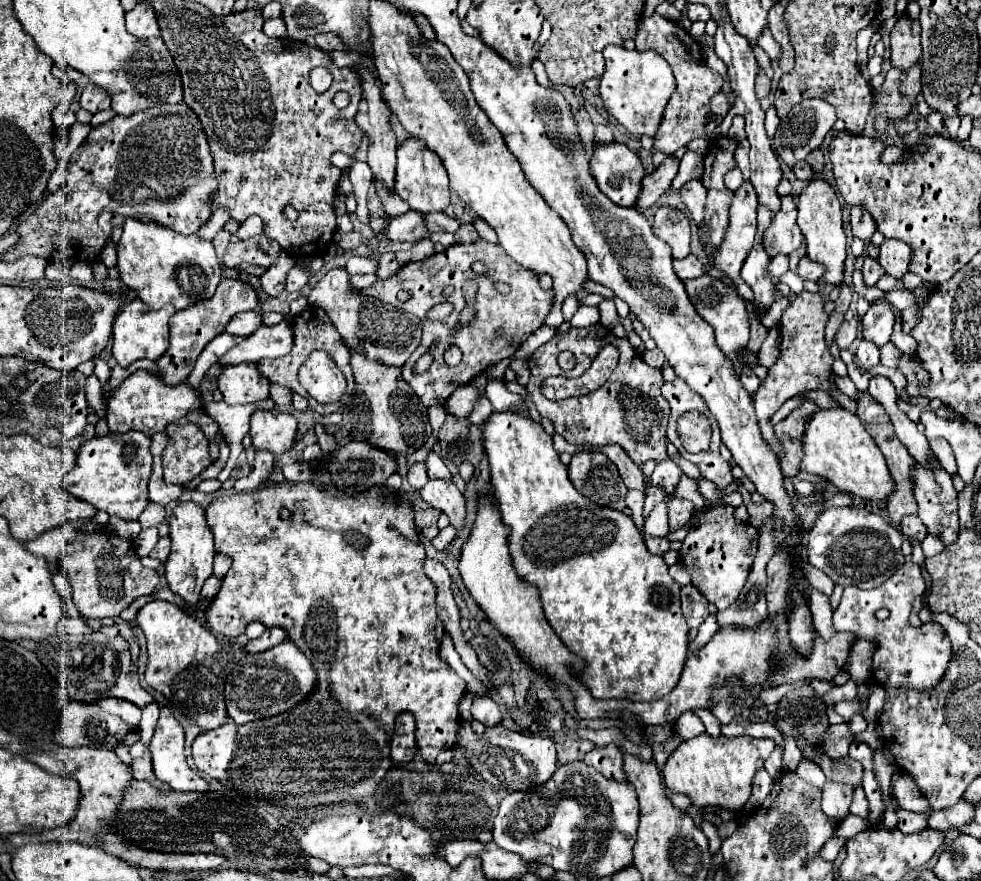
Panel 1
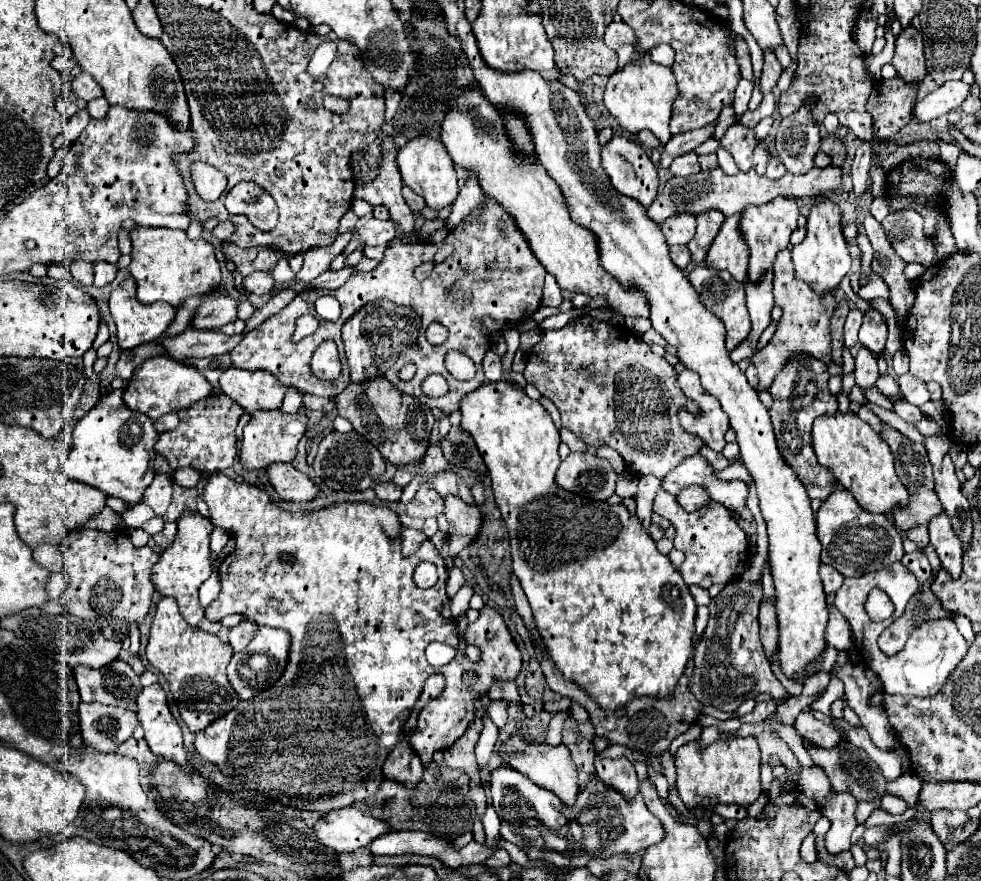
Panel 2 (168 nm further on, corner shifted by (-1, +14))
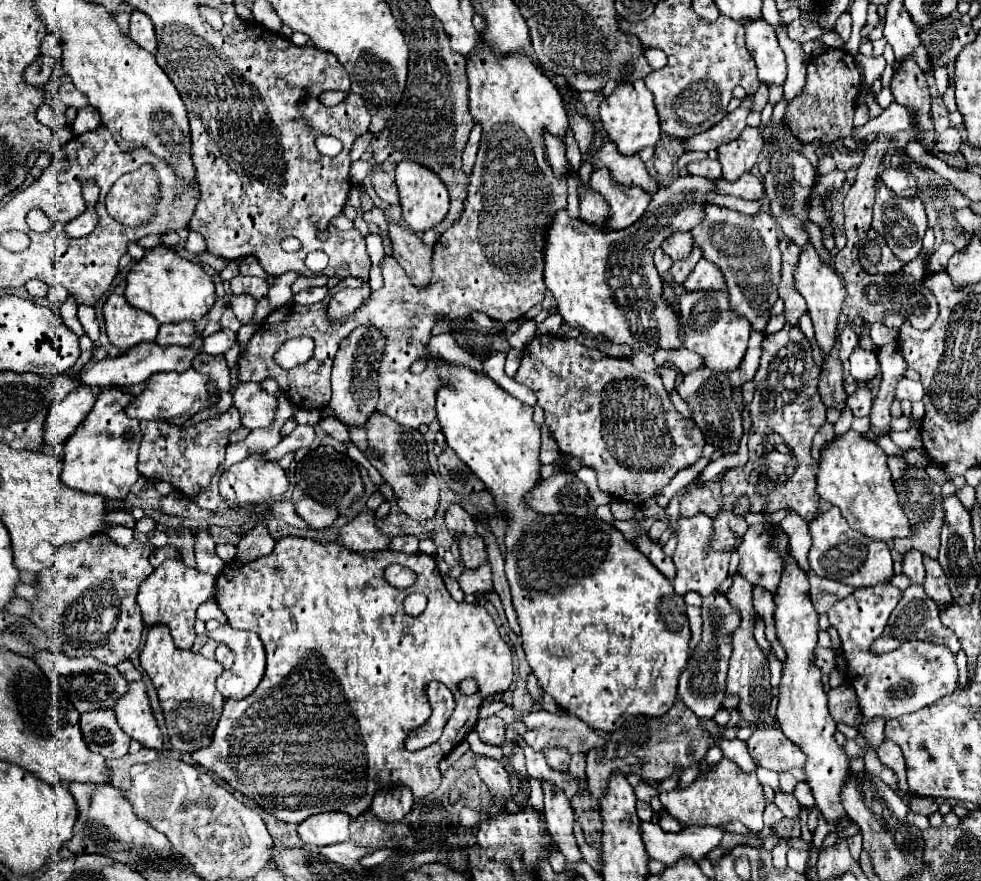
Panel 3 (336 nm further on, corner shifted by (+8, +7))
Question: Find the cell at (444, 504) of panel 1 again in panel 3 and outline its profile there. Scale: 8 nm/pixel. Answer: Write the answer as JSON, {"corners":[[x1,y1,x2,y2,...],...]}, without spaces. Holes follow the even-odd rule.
{"corners":[[455,535,459,553,463,555,465,567,477,567,487,559,487,549,481,537,469,537,469,535]]}

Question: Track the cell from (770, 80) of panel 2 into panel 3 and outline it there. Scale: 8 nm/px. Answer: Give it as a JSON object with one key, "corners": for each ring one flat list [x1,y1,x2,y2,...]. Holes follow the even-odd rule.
{"corners":[[761,83,759,89,757,89,757,93,753,95,751,111,761,111,765,107,765,103,767,103,767,87,765,87,765,83]]}

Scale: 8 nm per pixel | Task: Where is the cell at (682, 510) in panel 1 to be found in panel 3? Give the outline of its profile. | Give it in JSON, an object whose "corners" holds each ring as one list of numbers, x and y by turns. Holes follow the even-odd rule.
{"corners":[[707,485,687,491,681,501,681,517,693,517,697,513,705,513,711,519,715,519,721,513,721,505,715,501]]}

